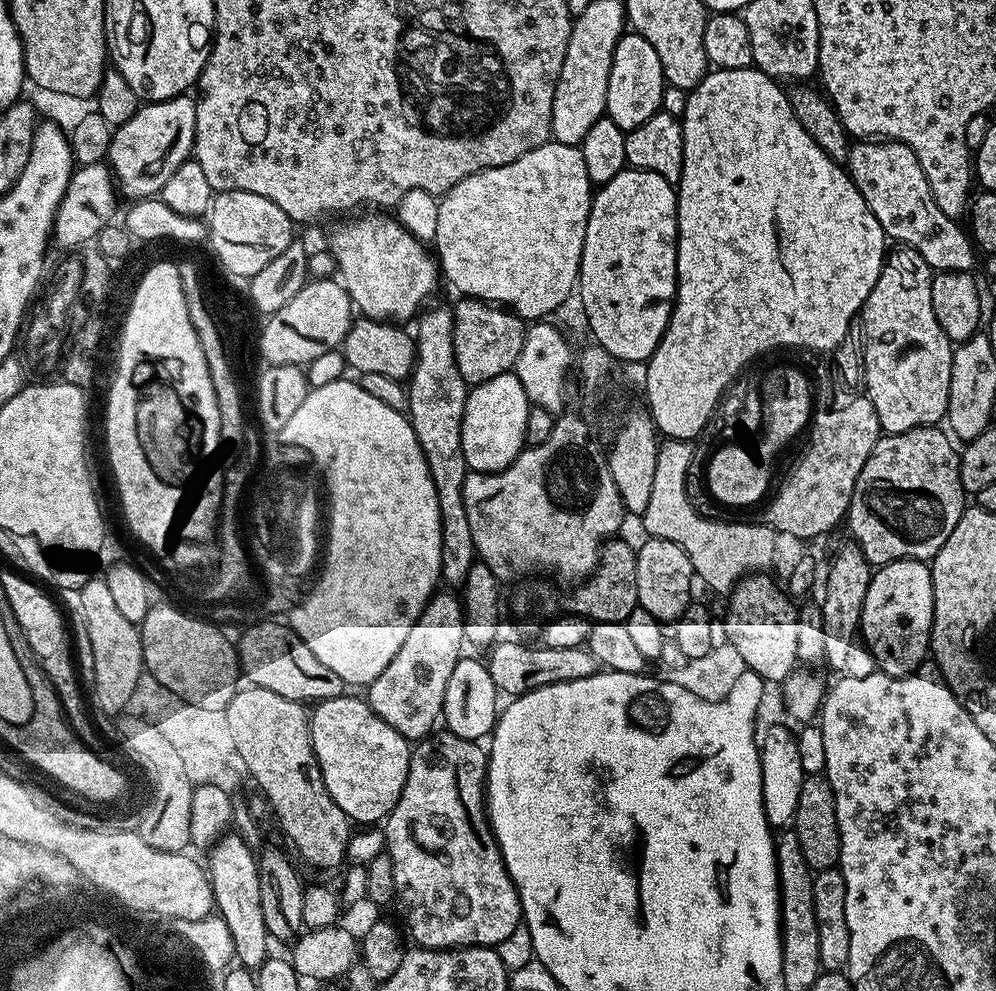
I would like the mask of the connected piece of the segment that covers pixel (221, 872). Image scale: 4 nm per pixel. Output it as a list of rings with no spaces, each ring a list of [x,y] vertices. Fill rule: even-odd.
[[[228,832],[220,836],[209,849],[210,860],[206,862],[208,875],[212,884],[214,903],[219,917],[227,924],[234,946],[235,959],[250,970],[258,968],[270,954],[268,944],[270,937],[265,928],[265,919],[262,915],[261,895],[258,883],[258,858],[255,851],[234,832]]]

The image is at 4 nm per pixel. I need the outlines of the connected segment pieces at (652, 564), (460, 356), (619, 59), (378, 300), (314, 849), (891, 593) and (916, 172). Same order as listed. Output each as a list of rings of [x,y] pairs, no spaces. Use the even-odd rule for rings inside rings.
[[[647,537],[645,543],[637,547],[635,578],[637,605],[646,610],[661,623],[667,624],[684,615],[691,603],[692,580],[696,575],[687,552],[668,539]]]
[[[460,298],[457,301],[452,308],[454,362],[458,362],[458,374],[462,374],[464,383],[475,386],[490,378],[498,378],[503,372],[513,371],[518,354],[522,354],[525,321],[515,312],[489,304],[487,300]]]
[[[634,30],[625,31],[618,46],[614,46],[614,58],[610,66],[610,86],[606,86],[606,114],[614,122],[614,126],[621,128],[625,134],[642,126],[642,122],[646,122],[646,118],[661,111],[665,87],[662,62],[658,62],[658,54],[654,51],[654,46],[650,46],[650,42],[646,42],[646,38],[642,38]]]
[[[392,214],[348,220],[333,230],[330,245],[338,279],[359,315],[385,322],[405,322],[429,303],[427,300],[436,288],[436,276],[438,280],[438,261],[424,248],[425,241],[414,238]]]
[[[244,686],[236,691],[234,698],[229,702],[227,708],[224,709],[226,720],[230,724],[231,737],[234,738],[234,745],[237,746],[238,752],[242,756],[246,766],[248,767],[248,776],[253,780],[256,779],[256,784],[262,796],[268,801],[268,806],[271,815],[280,823],[280,828],[284,831],[284,836],[290,843],[296,847],[296,852],[308,864],[313,864],[316,868],[336,868],[346,860],[348,855],[348,842],[350,837],[350,821],[348,815],[343,812],[338,806],[338,802],[334,802],[334,798],[330,798],[330,794],[326,790],[326,782],[322,782],[322,770],[318,766],[318,758],[314,754],[314,746],[312,745],[312,726],[310,723],[310,712],[301,701],[291,700],[290,698],[282,698],[282,694],[274,694],[274,690],[266,690],[255,686]]]
[[[902,559],[877,567],[866,590],[859,631],[876,659],[875,667],[887,676],[917,671],[930,652],[933,614],[932,569],[925,561]]]
[[[876,138],[853,143],[848,150],[846,171],[858,186],[862,198],[866,198],[870,214],[878,218],[889,241],[896,240],[892,242],[922,254],[924,261],[936,272],[971,273],[975,264],[977,267],[978,258],[976,262],[969,233],[964,228],[963,232],[953,217],[938,210],[930,182],[926,182],[926,174],[910,146],[898,140]]]

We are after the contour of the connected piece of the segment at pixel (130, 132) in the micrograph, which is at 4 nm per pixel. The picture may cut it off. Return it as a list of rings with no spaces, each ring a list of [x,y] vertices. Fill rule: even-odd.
[[[191,95],[141,103],[137,112],[113,131],[106,157],[119,195],[129,196],[132,202],[155,197],[170,174],[193,155],[195,142],[196,102]]]

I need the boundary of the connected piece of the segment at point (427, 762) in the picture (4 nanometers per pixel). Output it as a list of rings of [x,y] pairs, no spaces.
[[[447,730],[419,741],[412,748],[406,786],[382,828],[394,870],[394,904],[400,907],[400,916],[409,934],[421,948],[496,946],[522,924],[520,895],[504,865],[492,825],[488,823],[488,757],[480,747],[477,741],[458,738]]]

